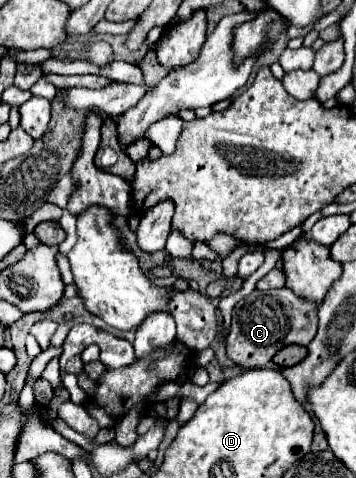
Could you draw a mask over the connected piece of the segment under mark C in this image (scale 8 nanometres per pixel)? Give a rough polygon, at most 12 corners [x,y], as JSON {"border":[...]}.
{"border":[[288,288],[254,290],[234,306],[228,358],[268,366],[308,346],[318,306]]}

